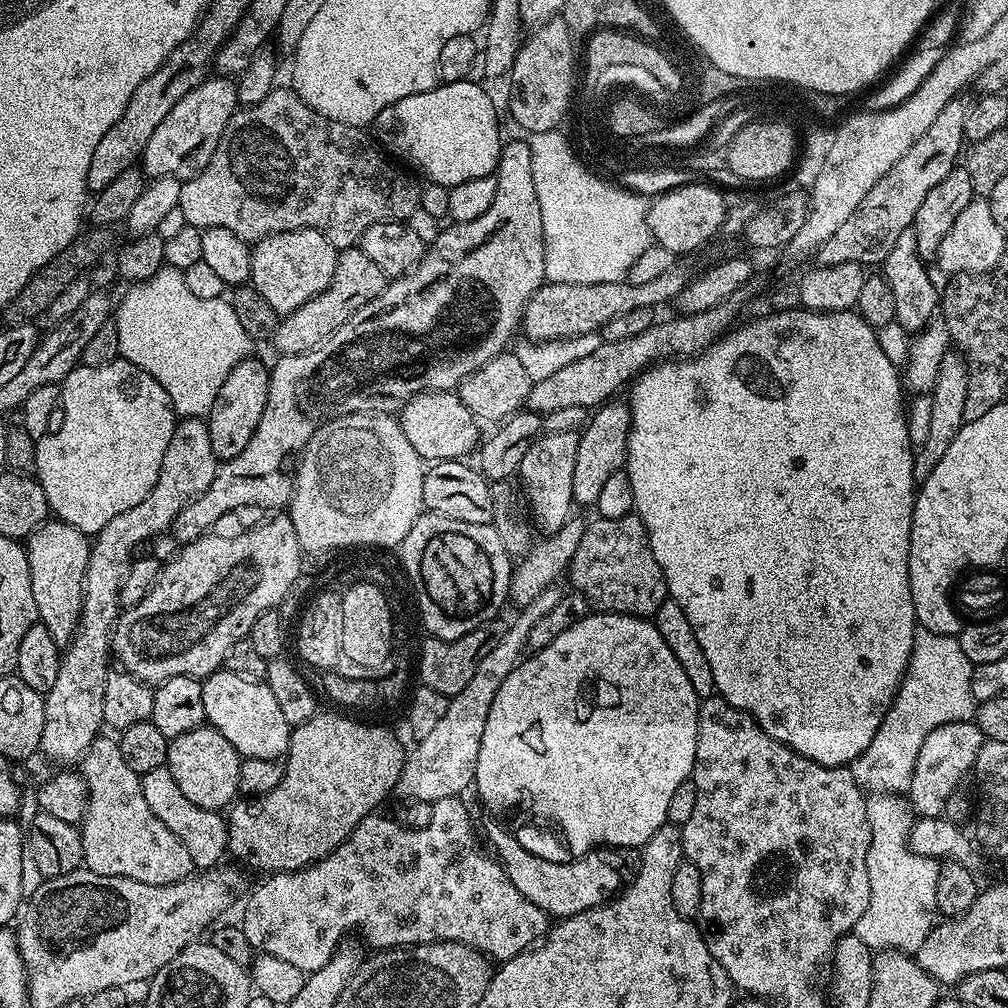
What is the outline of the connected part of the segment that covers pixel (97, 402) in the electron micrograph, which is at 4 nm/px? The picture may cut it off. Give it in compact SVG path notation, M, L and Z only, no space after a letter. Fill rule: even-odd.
M123 358L97 368L76 367L62 381L60 408L62 415L58 427L36 441L34 476L46 494L46 502L55 519L65 520L79 532L95 534L106 526L106 522L110 522L110 518L138 506L138 502L154 490L154 482L158 482L162 458L166 454L166 446L170 446L178 417L159 382Z

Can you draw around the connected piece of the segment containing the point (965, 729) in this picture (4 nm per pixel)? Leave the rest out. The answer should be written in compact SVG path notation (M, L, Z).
M972 720L950 722L946 726L938 726L938 730L922 742L922 750L918 750L918 762L914 762L914 776L910 778L910 786L906 799L915 815L943 817L948 807L948 799L957 791L960 779L971 773L976 766L978 750L982 750L986 737Z

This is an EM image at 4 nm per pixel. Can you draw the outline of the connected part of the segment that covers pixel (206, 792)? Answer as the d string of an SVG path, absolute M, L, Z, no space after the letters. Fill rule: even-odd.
M201 726L168 741L166 767L174 782L178 782L178 790L182 790L182 794L186 794L194 806L224 810L237 799L241 759L234 746L230 746L230 742L226 742L216 728Z

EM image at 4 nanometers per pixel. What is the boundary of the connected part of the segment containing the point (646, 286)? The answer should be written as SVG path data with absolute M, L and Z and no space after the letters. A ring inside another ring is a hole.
M692 258L681 259L666 274L645 282L642 286L629 284L627 279L618 282L594 282L593 284L575 284L574 282L544 283L530 298L524 308L522 332L529 341L570 339L572 336L599 333L604 323L629 313L639 307L655 309L656 304L675 301L676 295L689 283L688 272L697 271Z

